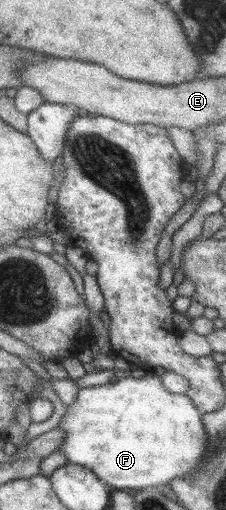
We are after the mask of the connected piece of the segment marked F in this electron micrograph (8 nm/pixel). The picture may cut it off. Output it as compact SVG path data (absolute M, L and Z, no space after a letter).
M151 370L142 378L127 376L120 378L116 383L106 383L104 385L94 385L92 387L80 388L77 396L68 402L67 413L59 421L59 427L63 429L63 440L57 451L61 451L66 456L67 462L77 464L90 469L98 479L102 480L111 489L139 491L144 488L161 488L165 484L170 484L174 478L182 477L192 472L200 471L206 449L206 430L202 423L202 412L195 403L186 395L170 393L163 384L161 377Z

